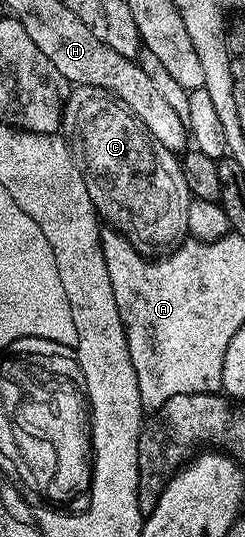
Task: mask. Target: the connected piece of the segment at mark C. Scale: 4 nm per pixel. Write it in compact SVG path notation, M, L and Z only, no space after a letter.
M74 86L65 100L63 131L69 149L81 168L81 175L87 181L87 193L91 193L98 216L112 230L118 231L139 254L164 257L189 235L188 205L191 196L183 177L180 158L159 145L159 141L155 141L153 134L129 112L120 99L98 87Z

